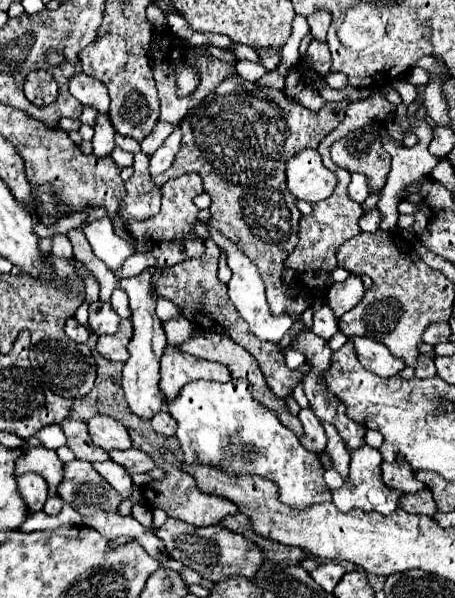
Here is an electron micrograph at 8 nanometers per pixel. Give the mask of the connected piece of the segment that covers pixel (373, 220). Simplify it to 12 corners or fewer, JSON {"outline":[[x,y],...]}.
{"outline":[[366,211],[360,229],[372,233],[380,227],[380,211]]}

